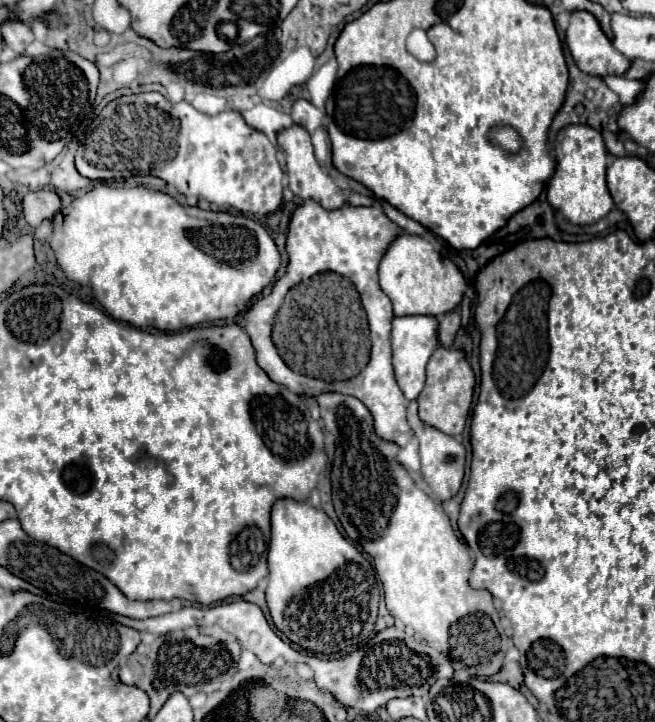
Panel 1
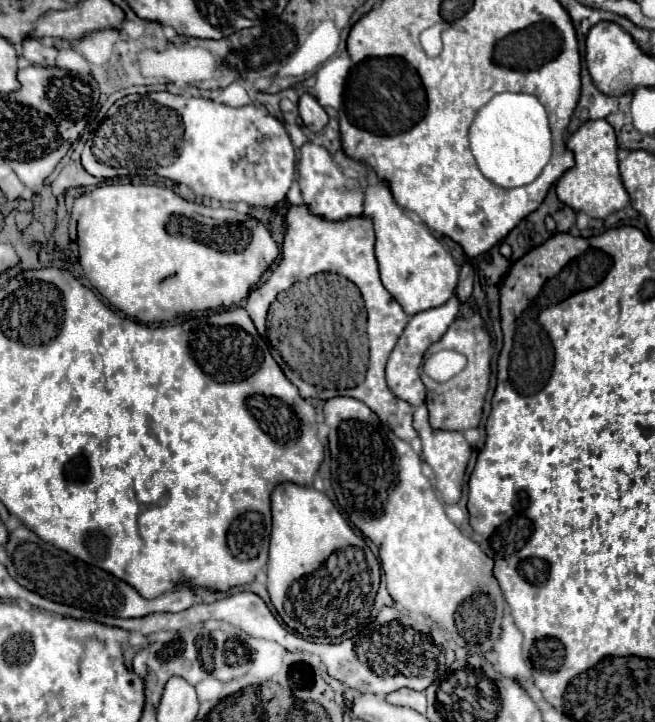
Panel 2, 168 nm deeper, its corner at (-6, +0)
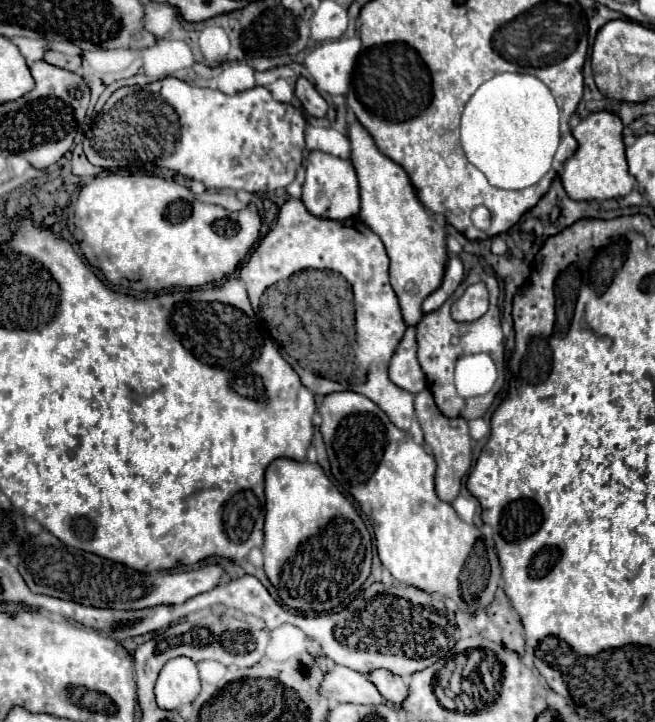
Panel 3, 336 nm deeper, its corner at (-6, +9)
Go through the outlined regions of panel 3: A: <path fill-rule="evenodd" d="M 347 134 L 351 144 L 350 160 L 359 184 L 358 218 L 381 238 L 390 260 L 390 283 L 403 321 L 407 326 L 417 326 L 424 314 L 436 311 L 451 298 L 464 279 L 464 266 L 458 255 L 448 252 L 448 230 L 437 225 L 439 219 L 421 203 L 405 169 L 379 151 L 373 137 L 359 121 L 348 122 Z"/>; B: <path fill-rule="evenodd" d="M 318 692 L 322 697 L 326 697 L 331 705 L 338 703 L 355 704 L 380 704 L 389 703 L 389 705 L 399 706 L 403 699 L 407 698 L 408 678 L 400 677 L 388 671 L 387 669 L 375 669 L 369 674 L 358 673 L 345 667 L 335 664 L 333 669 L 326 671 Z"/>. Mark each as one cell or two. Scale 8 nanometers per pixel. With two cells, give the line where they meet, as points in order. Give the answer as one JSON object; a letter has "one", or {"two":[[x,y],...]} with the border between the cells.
{"A":{"two":[[448,252],[440,285],[421,303],[421,310],[424,313]]},"B":{"two":[[368,674],[368,678],[387,702]]}}

